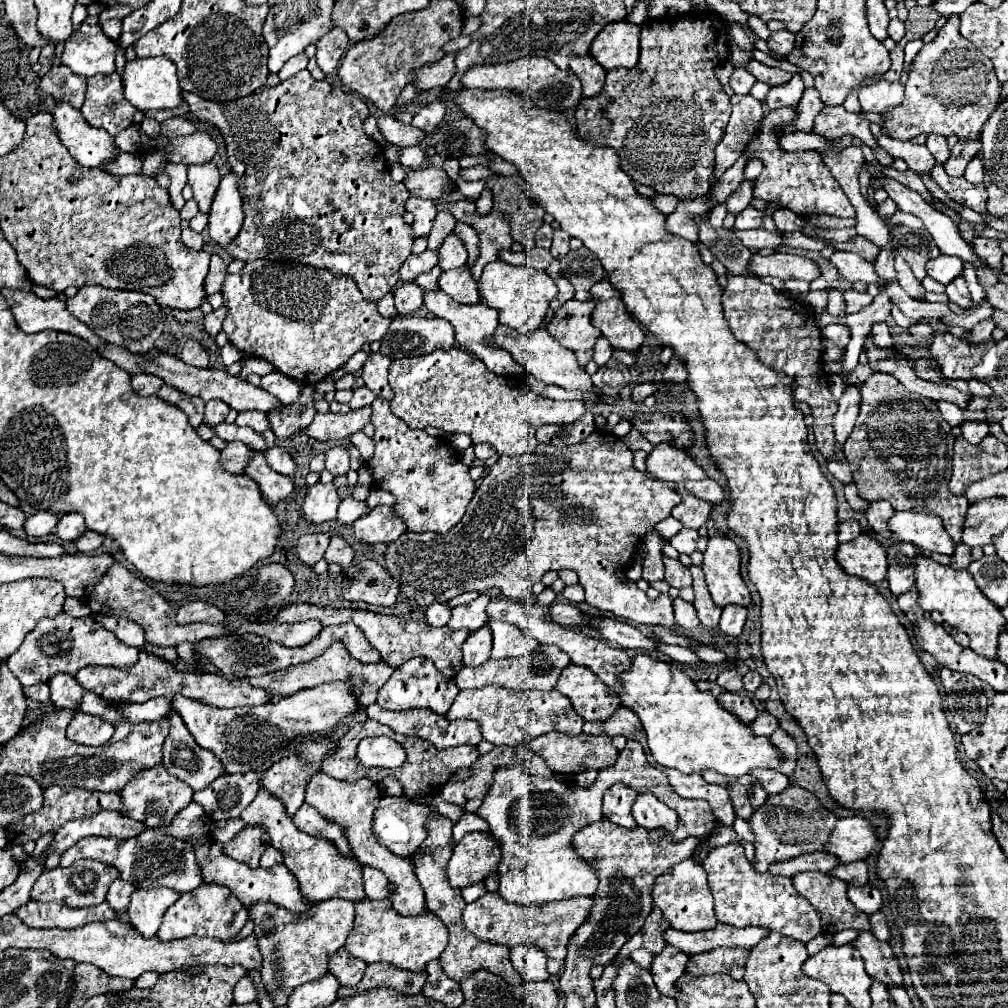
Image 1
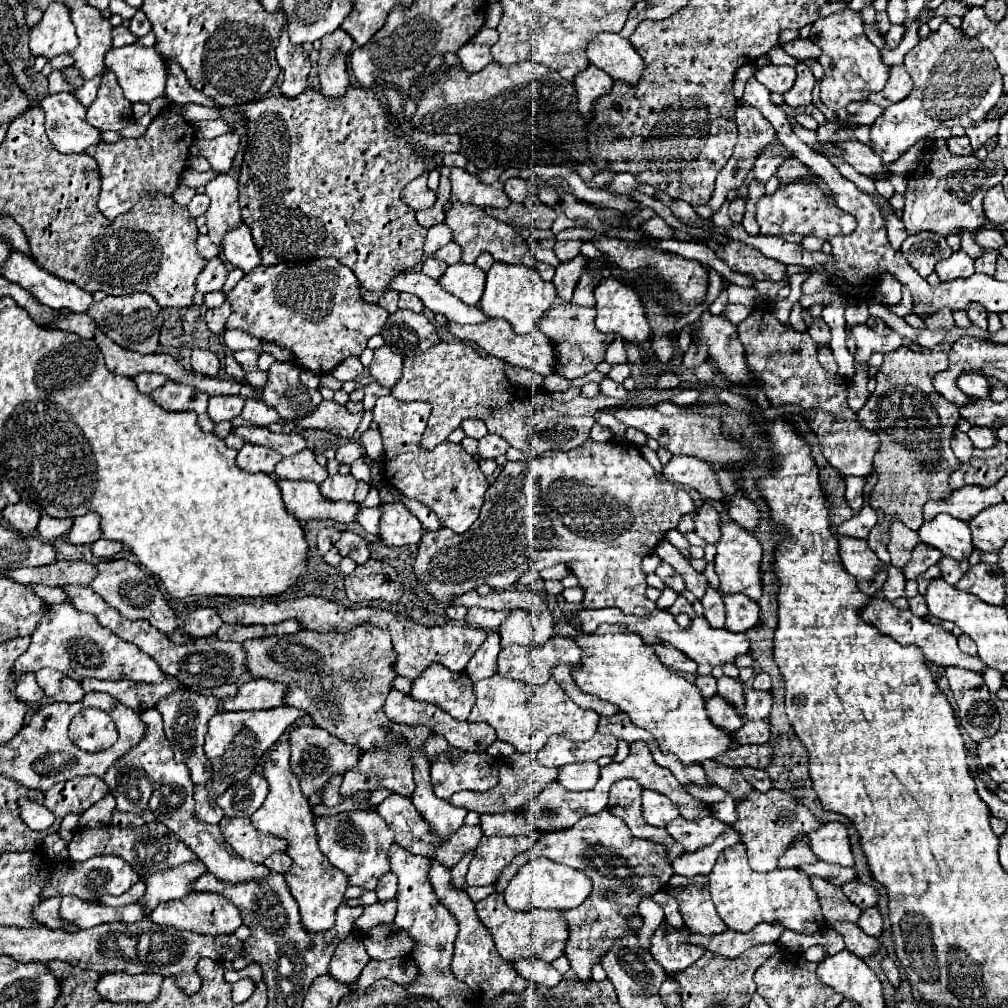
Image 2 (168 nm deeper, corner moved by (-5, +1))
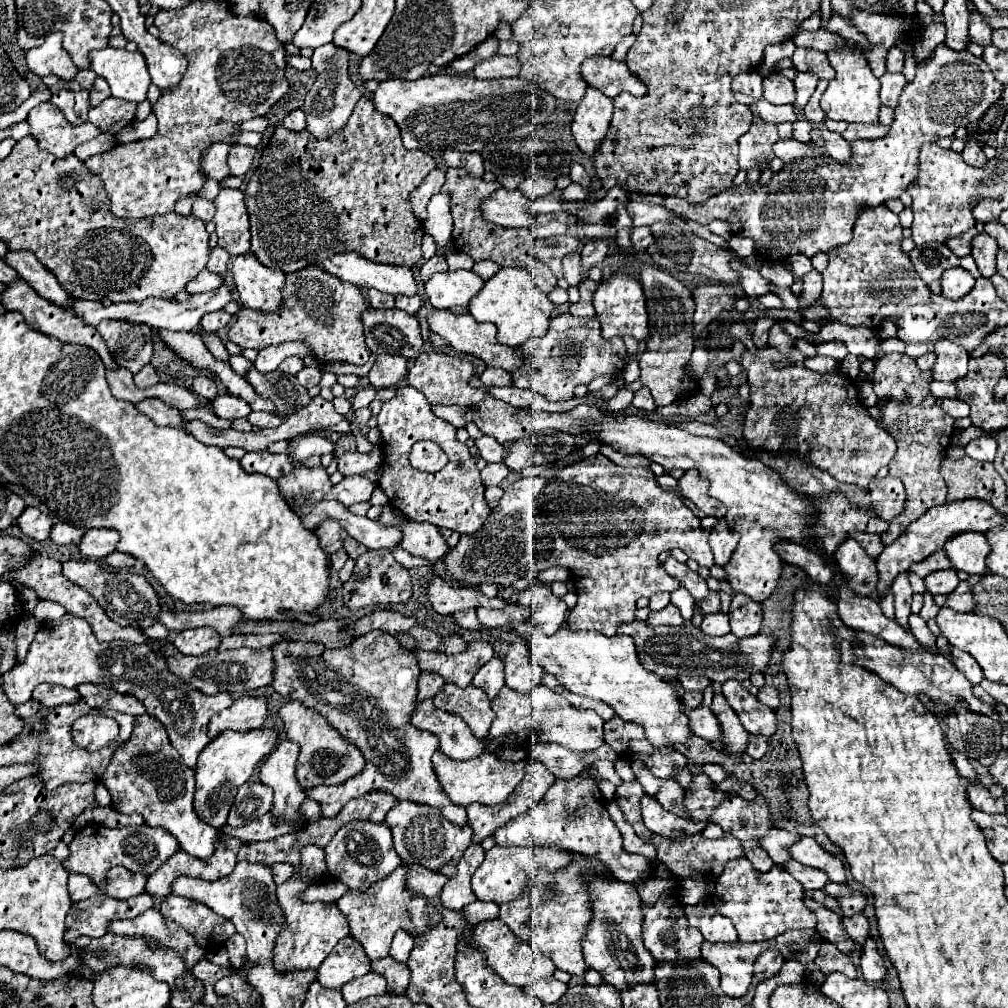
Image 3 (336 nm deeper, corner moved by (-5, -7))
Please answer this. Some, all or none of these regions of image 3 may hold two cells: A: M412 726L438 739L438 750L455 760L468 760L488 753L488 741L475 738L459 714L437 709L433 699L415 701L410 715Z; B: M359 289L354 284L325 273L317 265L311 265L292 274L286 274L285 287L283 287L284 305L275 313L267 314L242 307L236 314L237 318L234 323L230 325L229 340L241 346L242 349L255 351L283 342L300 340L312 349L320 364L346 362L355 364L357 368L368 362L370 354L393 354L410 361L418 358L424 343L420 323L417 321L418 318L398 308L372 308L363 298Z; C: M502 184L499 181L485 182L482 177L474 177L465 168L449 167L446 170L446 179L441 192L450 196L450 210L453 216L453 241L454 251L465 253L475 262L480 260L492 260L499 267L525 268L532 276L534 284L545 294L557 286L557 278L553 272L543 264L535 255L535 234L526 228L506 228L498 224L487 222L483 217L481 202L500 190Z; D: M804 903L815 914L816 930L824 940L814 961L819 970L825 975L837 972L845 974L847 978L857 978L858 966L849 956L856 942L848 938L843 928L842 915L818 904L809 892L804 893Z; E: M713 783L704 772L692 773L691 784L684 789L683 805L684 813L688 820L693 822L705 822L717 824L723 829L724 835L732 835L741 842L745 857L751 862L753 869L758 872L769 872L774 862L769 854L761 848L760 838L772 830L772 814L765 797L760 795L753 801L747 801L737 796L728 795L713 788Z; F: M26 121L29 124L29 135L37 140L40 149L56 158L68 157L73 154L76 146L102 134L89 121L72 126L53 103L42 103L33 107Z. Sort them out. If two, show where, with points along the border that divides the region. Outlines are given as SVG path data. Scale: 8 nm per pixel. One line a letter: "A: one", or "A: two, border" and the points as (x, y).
A: one
B: two, border (368, 305), (359, 318), (362, 324), (364, 343), (370, 353)
C: one
D: two, border (824, 941), (830, 941), (848, 955)
E: two, border (728, 795), (709, 814), (708, 820)
F: one

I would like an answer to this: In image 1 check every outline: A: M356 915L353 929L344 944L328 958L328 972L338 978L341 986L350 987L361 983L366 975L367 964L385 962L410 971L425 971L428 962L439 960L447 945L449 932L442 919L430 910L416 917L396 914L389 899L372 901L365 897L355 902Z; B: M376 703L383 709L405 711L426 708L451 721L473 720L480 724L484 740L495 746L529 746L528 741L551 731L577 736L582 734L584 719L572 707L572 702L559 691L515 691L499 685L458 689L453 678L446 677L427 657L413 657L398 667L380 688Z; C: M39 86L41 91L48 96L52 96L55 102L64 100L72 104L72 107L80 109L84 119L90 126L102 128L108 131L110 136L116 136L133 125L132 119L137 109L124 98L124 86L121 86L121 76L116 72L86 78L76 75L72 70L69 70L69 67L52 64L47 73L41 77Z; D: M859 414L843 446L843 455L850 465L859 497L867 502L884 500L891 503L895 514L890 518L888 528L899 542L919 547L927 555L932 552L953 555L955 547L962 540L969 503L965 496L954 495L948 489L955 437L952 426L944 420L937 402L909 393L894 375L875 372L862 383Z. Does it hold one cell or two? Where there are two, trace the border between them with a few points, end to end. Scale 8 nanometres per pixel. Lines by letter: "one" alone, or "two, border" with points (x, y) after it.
A: two, border (343, 945), (351, 954), (367, 963)
B: two, border (460, 689), (452, 702), (445, 715)
C: two, border (88, 78), (86, 81), (86, 92), (80, 109)
D: two, border (895, 512), (933, 512), (940, 519), (943, 528), (957, 543)

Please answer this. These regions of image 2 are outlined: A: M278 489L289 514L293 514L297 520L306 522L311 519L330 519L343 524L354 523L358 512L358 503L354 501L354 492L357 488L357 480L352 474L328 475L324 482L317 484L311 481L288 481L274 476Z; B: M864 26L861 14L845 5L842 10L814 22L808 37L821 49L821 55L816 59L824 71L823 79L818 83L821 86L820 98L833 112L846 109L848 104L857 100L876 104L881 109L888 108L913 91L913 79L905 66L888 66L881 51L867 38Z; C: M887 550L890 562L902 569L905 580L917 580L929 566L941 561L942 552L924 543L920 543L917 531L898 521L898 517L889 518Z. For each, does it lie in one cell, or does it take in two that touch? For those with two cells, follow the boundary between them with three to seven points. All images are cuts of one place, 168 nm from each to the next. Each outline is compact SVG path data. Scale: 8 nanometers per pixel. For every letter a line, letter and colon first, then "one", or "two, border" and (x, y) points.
A: two, border (319, 484), (319, 491), (325, 498), (332, 501), (353, 501)
B: two, border (890, 67), (888, 79), (882, 88), (878, 91), (873, 91), (866, 100)
C: two, border (920, 543), (911, 551), (904, 563), (903, 569)

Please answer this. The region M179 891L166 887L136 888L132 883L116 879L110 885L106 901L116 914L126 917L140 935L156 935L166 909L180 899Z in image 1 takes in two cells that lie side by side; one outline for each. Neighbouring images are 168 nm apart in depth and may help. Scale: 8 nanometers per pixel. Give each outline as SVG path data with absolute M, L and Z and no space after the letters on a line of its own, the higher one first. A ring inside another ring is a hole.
M122 878L116 879L110 885L106 895L106 901L110 904L110 907L116 911L116 914L124 916L130 904L132 892L136 889L136 886L132 885L132 883L127 883L127 881L123 881Z
M166 887L137 888L132 892L126 919L140 935L156 935L166 909L180 899L179 891Z

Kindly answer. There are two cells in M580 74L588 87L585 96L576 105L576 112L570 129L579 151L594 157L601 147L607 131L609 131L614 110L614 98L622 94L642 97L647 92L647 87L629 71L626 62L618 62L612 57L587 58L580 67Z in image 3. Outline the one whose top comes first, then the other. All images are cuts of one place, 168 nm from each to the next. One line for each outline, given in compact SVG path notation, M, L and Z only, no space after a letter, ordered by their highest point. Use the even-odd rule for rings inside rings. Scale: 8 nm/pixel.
M592 57L584 60L580 74L588 87L597 88L605 96L614 99L622 94L642 97L647 87L637 79L626 62L612 57Z
M587 87L585 96L576 105L571 133L582 154L594 157L607 131L614 110L614 99L602 94L597 88Z

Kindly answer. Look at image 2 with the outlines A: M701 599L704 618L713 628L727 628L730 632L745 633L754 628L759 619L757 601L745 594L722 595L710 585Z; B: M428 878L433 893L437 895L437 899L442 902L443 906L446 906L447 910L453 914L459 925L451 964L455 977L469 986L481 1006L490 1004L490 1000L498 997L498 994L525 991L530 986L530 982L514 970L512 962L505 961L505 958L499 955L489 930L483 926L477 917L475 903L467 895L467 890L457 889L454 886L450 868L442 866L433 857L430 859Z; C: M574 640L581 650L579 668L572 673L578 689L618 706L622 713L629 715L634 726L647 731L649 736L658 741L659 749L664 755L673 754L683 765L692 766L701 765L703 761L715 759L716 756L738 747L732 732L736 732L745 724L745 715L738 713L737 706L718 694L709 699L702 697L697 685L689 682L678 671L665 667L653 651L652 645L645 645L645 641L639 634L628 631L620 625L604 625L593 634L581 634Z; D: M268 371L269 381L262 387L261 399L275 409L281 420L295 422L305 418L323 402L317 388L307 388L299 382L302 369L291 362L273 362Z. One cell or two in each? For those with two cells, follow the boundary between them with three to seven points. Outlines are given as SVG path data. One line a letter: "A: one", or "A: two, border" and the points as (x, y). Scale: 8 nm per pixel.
A: two, border (724, 595), (722, 600), (725, 609), (725, 627)
B: one
C: two, border (707, 699), (704, 708), (709, 719), (715, 725), (731, 733)
D: one

